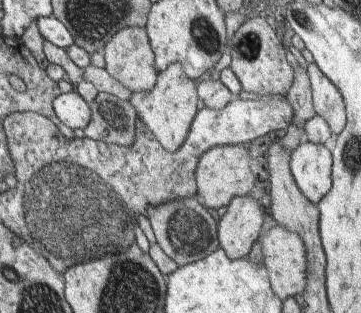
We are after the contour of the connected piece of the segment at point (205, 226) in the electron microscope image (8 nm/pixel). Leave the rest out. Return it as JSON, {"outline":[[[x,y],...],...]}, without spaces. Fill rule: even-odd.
{"outline":[[[198,197],[179,199],[175,215],[167,221],[170,223],[168,233],[176,248],[175,261],[187,265],[211,255],[220,247],[217,237],[217,224]]]}

